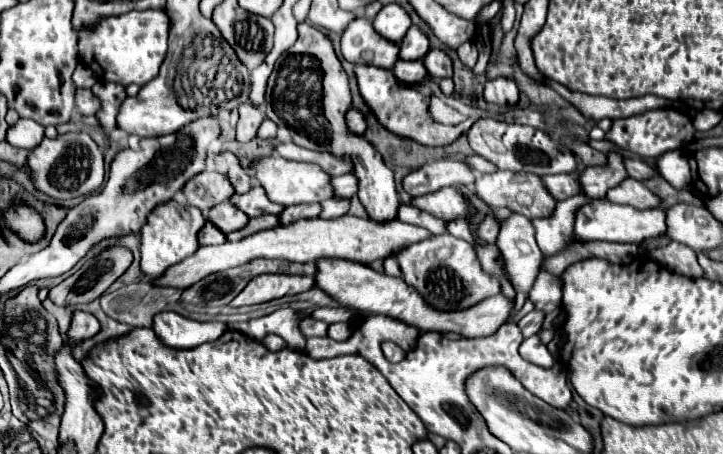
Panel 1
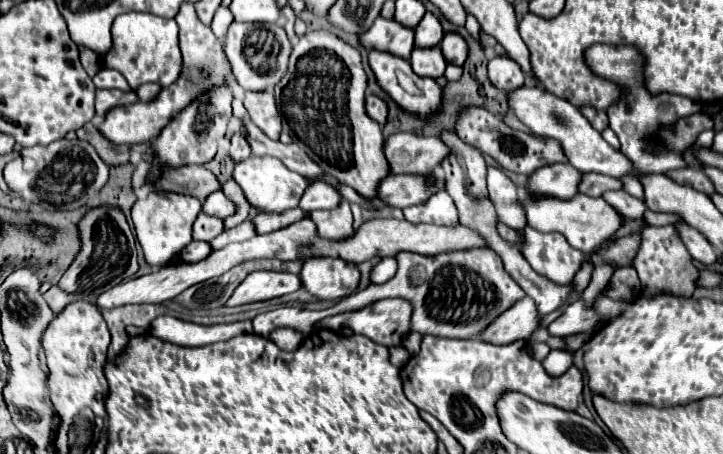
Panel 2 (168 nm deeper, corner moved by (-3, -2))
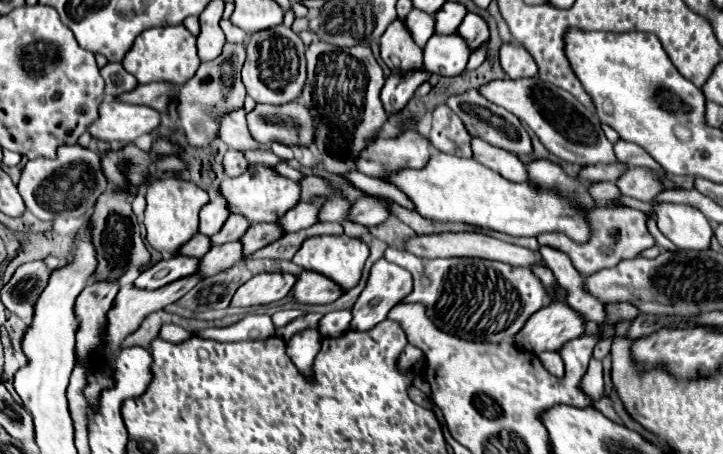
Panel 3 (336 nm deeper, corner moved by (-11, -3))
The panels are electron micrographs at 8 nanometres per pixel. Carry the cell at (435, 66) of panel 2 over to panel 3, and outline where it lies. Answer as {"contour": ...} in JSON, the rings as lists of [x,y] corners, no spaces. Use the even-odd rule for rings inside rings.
{"contour":[[[434,33],[424,47],[424,67],[436,75],[454,77],[466,69],[470,47],[458,33]]]}

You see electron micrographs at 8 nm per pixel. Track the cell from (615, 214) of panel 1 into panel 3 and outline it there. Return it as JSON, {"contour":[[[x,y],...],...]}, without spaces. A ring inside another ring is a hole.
{"contour":[[[434,151],[422,169],[398,169],[382,177],[382,181],[398,187],[414,203],[414,211],[430,221],[466,223],[520,237],[540,235],[544,231],[562,231],[580,243],[588,239],[588,225],[580,215],[580,205],[564,203],[556,193],[536,191],[528,181],[512,183],[474,159]]]}

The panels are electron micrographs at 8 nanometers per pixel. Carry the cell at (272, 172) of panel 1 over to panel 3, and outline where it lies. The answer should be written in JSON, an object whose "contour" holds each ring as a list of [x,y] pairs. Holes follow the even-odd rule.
{"contour":[[[250,165],[250,169],[244,175],[224,179],[220,183],[220,195],[226,199],[228,213],[242,215],[254,225],[254,223],[274,223],[276,219],[280,219],[280,215],[284,215],[284,211],[296,207],[300,199],[300,187],[296,181],[278,175],[272,167]]]}

